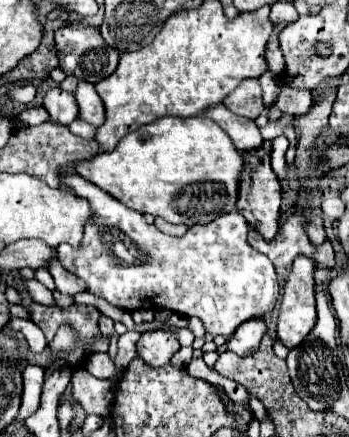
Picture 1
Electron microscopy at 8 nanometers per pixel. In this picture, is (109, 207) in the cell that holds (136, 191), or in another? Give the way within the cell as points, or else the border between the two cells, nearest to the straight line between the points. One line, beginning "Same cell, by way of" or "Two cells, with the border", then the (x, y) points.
Two cells, with the border (72, 171), (85, 178), (85, 180), (92, 182), (101, 190), (108, 192), (113, 198), (117, 198), (127, 208), (136, 210), (144, 215)

